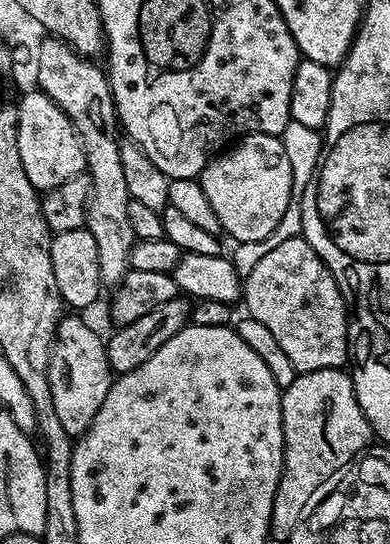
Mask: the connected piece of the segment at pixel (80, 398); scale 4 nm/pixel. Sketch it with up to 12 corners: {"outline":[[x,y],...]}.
{"outline":[[65,315],[49,360],[51,399],[74,439],[115,380],[105,341]]}

